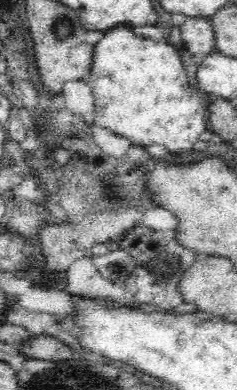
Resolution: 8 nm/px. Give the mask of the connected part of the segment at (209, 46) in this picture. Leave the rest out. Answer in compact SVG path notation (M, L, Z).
M187 17L179 27L181 43L189 51L189 55L209 55L215 47L215 34L210 19L201 17Z

